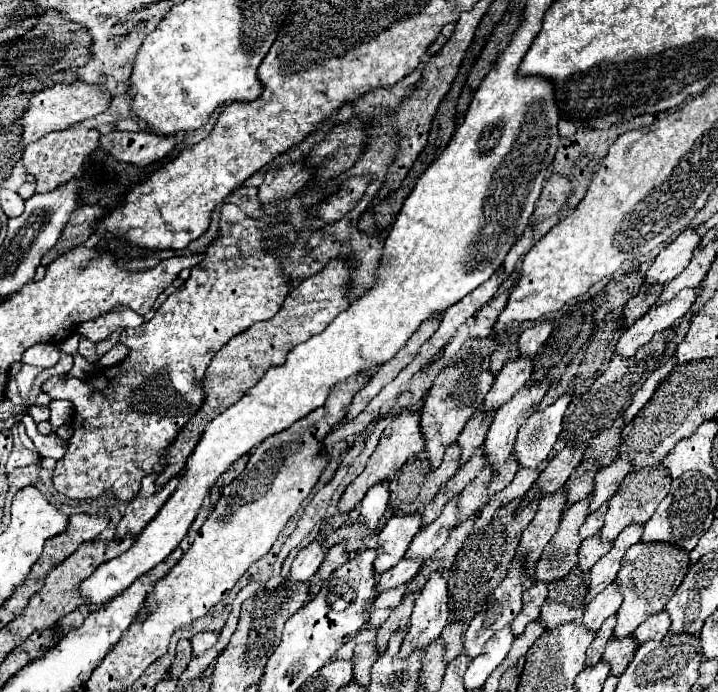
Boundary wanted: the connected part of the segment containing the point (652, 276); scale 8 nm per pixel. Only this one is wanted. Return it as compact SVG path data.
M689 228L681 232L669 246L665 246L657 254L653 264L645 270L643 274L645 288L655 286L655 284L665 284L673 280L675 276L679 276L689 264L689 260L693 258L693 252L697 248L699 248L699 236L695 234L695 230Z

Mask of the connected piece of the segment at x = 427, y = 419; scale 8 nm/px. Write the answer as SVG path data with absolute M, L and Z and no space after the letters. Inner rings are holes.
M471 354L467 360L455 364L453 368L445 368L433 382L429 396L423 402L421 408L421 434L425 440L425 454L427 462L431 464L431 470L435 470L443 458L443 452L455 444L457 434L461 434L465 422L471 418L471 414L483 404L485 394L489 392L495 376L489 374L489 358L479 358Z

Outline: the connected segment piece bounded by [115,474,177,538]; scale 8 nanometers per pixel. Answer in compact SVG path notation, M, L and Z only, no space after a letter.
M149 474L141 480L141 490L129 502L121 522L117 524L115 538L137 536L147 526L147 522L157 514L161 502L165 502L165 498L169 498L169 494L177 486L177 478L173 478L173 480L167 482L167 486L161 492L155 492L153 490L153 478L157 478L157 474Z

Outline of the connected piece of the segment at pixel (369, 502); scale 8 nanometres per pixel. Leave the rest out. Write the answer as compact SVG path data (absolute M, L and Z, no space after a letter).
M381 482L375 484L363 498L361 502L361 518L363 518L363 526L367 530L377 530L379 520L387 508L389 502L389 482Z

